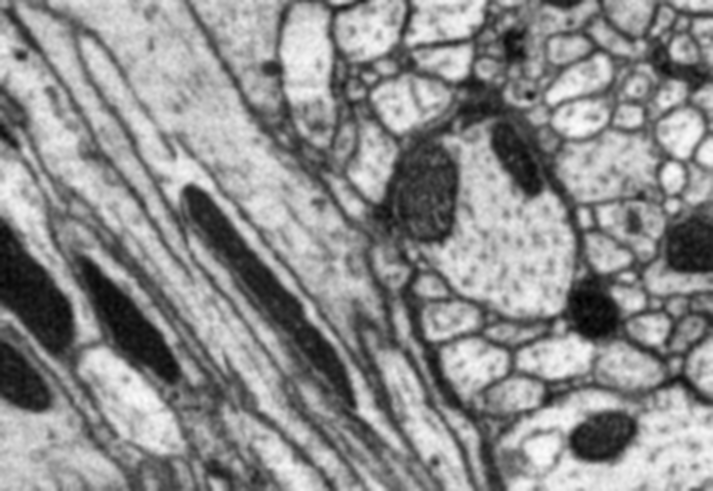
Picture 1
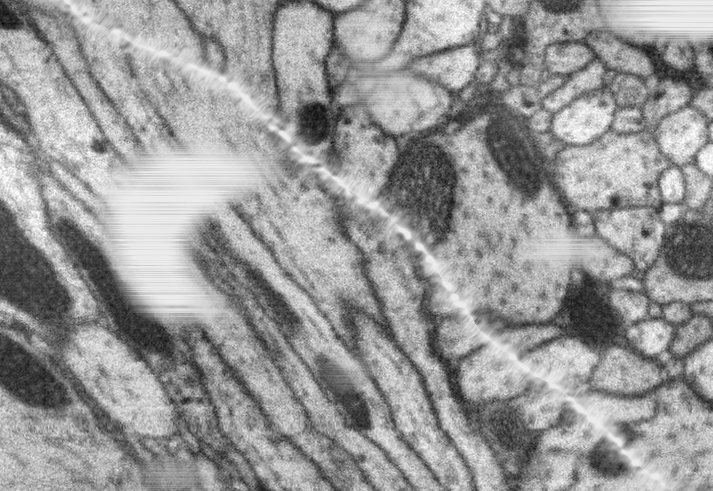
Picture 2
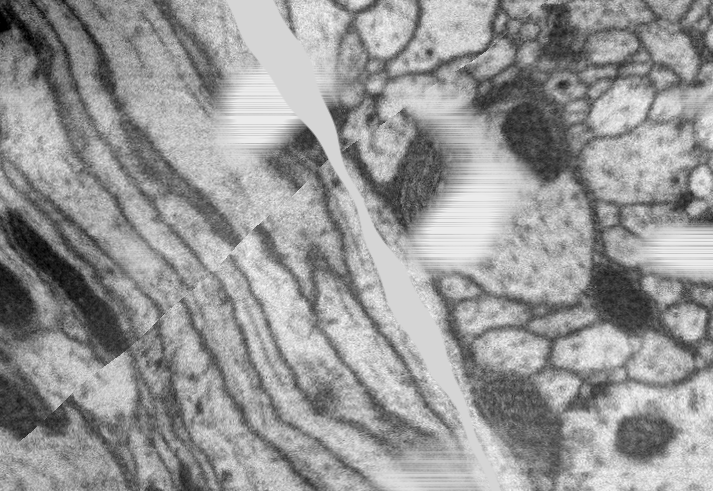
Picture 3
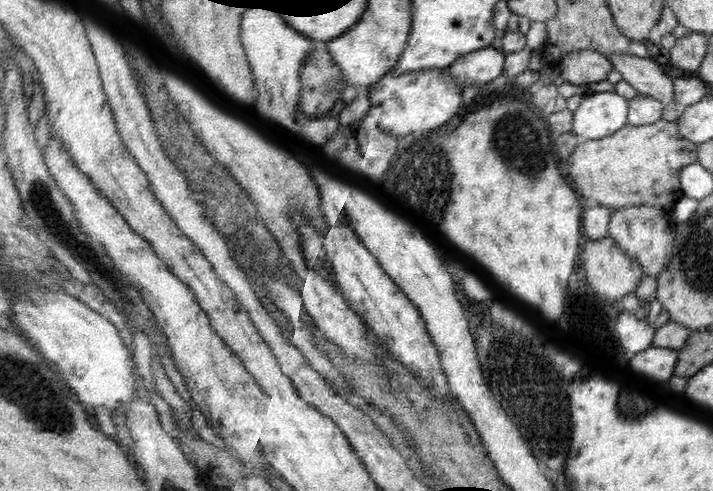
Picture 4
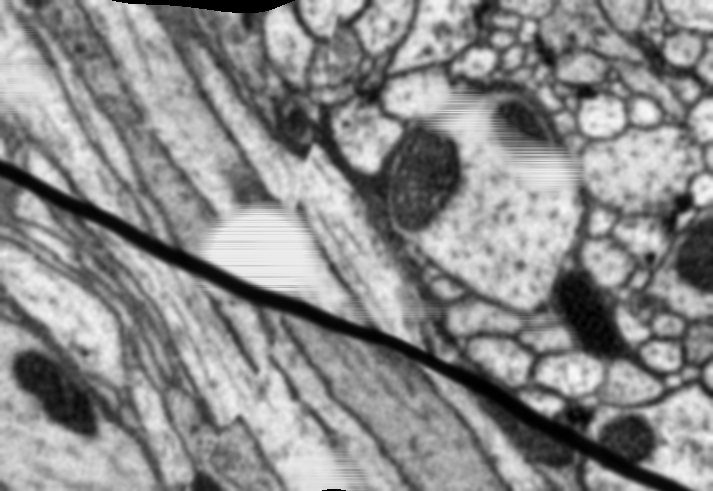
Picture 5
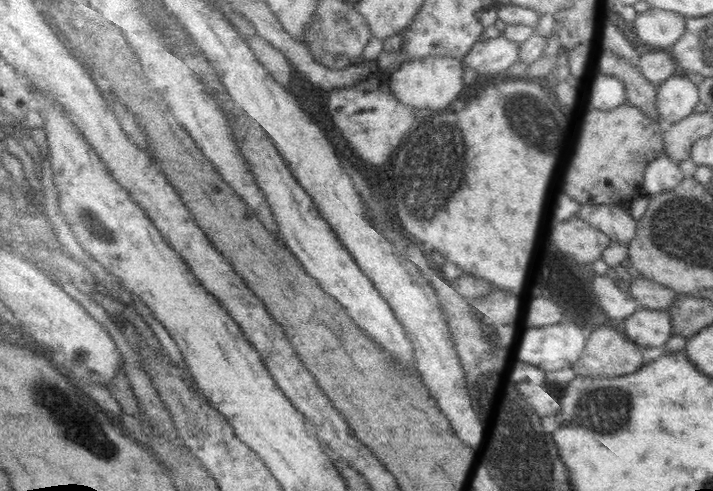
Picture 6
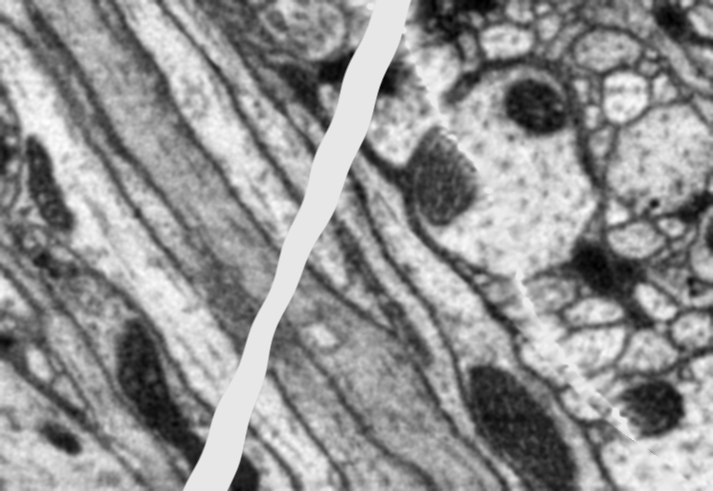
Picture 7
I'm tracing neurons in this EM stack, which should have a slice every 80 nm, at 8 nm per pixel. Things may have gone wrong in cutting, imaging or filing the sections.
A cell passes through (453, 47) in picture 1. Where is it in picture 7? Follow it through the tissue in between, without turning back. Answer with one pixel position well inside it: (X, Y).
(500, 41)

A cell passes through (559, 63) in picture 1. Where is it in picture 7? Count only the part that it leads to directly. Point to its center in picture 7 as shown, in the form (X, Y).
(604, 49)

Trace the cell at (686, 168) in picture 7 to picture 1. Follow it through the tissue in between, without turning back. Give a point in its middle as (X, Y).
(617, 165)

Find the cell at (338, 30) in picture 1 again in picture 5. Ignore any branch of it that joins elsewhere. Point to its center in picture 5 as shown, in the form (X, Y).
(385, 26)

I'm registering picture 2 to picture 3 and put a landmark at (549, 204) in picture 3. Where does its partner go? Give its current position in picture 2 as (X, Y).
(534, 210)

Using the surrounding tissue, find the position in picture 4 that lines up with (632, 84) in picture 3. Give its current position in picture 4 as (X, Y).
(604, 100)

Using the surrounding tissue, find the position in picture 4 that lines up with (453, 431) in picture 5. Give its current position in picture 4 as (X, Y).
(464, 426)

